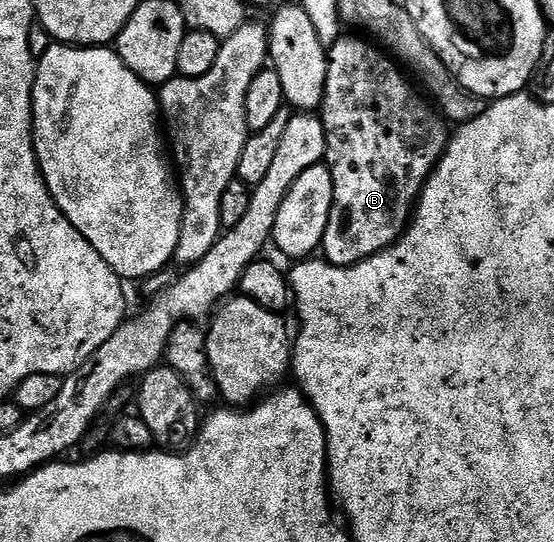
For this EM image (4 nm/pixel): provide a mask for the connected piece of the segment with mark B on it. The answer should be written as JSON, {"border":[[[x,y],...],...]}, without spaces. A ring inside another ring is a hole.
{"border":[[[338,37],[328,48],[325,98],[319,108],[327,133],[324,162],[333,182],[333,204],[320,250],[325,262],[336,267],[362,263],[404,235],[421,190],[451,138],[446,120],[417,96],[418,88],[401,76],[402,68],[365,39]]]}

